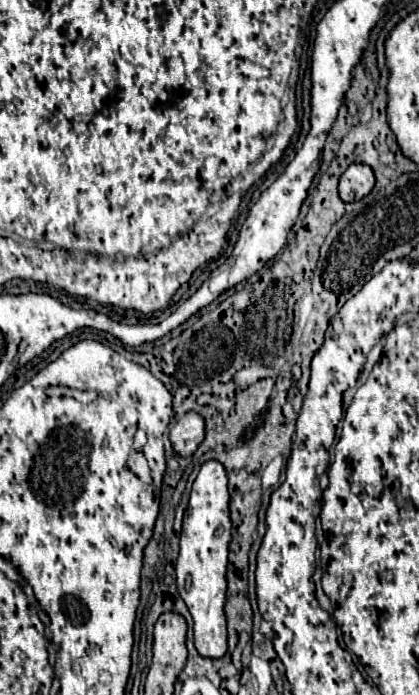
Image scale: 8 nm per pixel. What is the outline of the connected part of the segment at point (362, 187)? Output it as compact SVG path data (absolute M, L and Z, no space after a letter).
M353 163L339 179L339 197L343 201L363 199L375 185L375 175L369 165Z

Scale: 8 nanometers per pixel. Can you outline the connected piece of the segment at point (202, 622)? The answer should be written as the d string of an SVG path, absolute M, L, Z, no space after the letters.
M205 461L191 489L191 499L183 519L181 551L177 557L177 589L185 601L195 629L195 649L201 657L219 659L227 653L227 627L225 627L225 571L227 551L231 541L229 519L229 491L227 473L219 461Z

